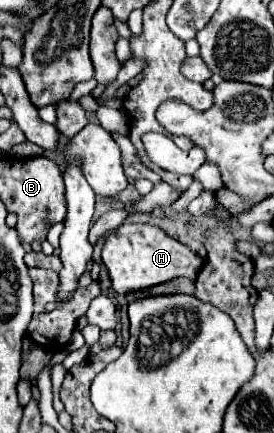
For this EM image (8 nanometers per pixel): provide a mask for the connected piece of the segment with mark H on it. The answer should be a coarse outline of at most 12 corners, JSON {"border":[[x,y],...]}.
{"border":[[121,224],[101,250],[115,292],[177,276],[203,260],[151,224]]}

